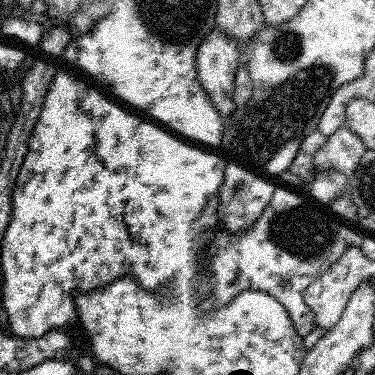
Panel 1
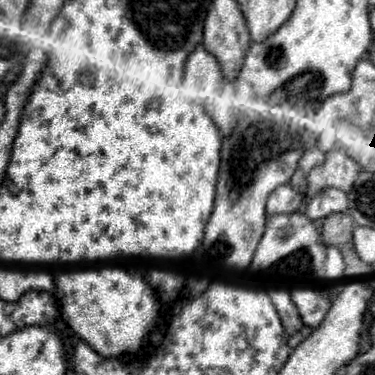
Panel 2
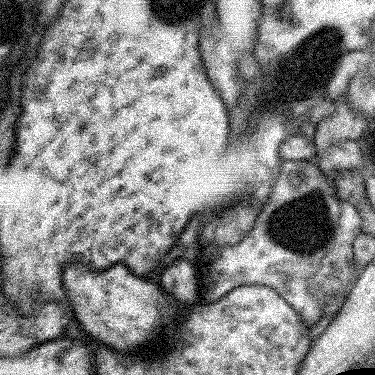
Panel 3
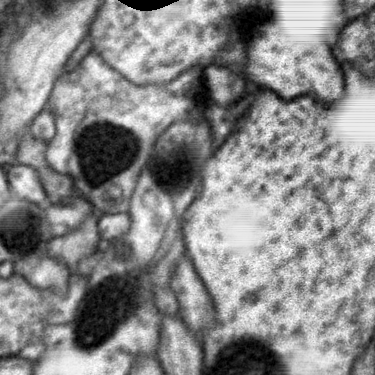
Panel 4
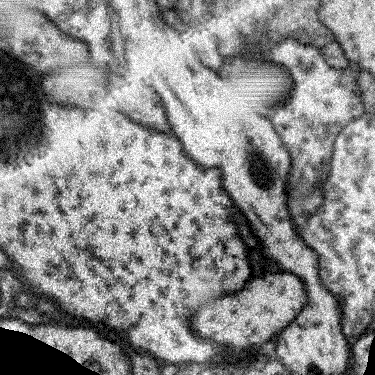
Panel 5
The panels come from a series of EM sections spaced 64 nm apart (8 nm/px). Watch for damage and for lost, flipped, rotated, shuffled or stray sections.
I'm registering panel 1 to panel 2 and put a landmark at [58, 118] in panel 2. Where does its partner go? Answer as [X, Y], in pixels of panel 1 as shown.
[77, 104]

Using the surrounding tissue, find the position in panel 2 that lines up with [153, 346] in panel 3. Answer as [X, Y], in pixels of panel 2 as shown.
[133, 353]

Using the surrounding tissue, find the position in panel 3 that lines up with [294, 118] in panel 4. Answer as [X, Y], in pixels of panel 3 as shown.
[113, 246]

